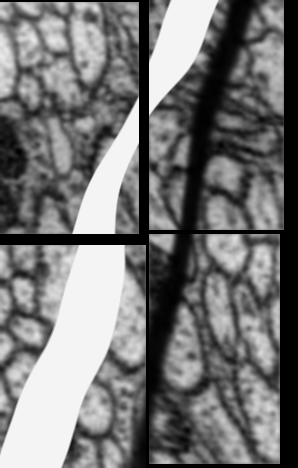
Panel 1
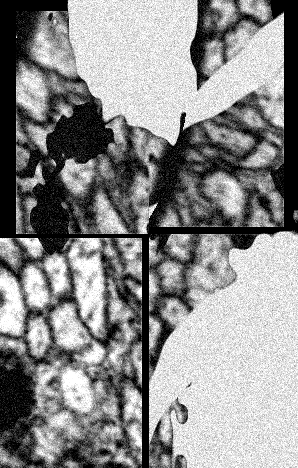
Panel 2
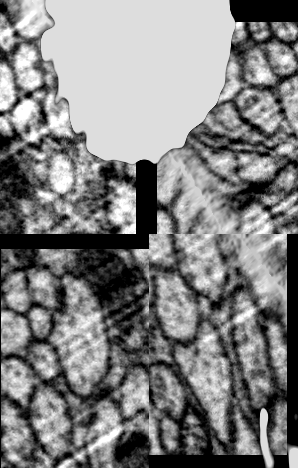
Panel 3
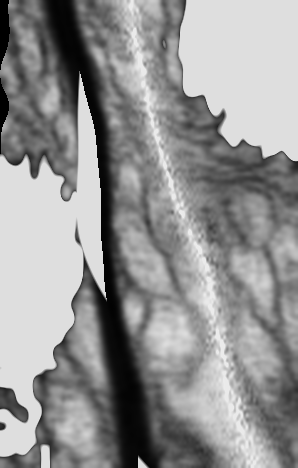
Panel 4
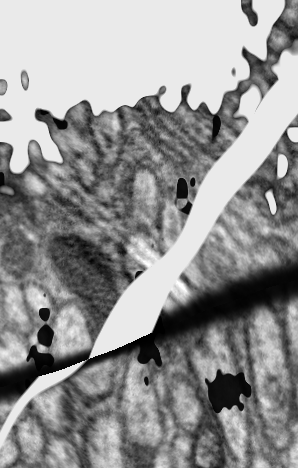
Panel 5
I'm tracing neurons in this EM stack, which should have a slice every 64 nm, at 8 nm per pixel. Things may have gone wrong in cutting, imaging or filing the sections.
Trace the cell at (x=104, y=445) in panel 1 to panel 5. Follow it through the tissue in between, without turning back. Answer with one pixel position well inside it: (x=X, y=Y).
(x=66, y=463)

